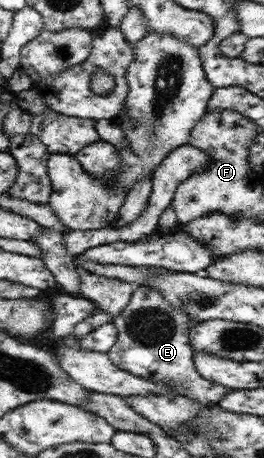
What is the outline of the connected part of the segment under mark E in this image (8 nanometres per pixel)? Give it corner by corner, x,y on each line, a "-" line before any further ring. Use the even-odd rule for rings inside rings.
140,285
130,304
113,322
120,329
120,336
117,345
107,354
124,372
206,407
220,405
224,397
235,392
236,389
208,380
196,370
188,333
190,322
183,314
172,310
158,292

